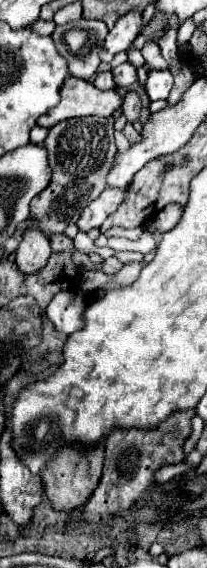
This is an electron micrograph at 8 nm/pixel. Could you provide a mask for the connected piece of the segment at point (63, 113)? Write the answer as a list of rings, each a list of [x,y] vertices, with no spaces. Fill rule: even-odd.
[[[68,78],[60,90],[62,100],[54,110],[38,118],[38,126],[52,128],[54,124],[76,116],[112,116],[122,106],[122,96],[116,90],[98,90],[82,78]]]

